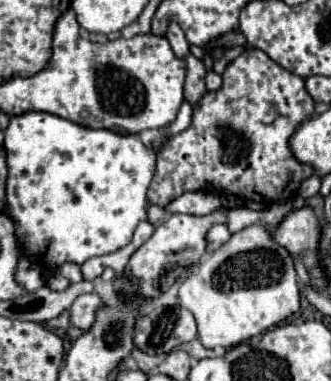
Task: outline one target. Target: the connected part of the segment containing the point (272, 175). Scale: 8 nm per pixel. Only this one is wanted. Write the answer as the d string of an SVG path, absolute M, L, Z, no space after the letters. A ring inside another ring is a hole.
M262 50L242 52L226 66L222 80L220 90L206 92L194 104L190 126L168 138L166 146L158 152L156 171L148 188L148 200L152 204L166 206L184 190L208 190L214 194L225 192L242 200L258 200L266 204L284 202L294 200L300 184L314 174L312 166L296 162L296 158L292 158L292 150L288 150L288 138L292 138L298 124L314 112L314 100L306 92L304 80L272 62Z

